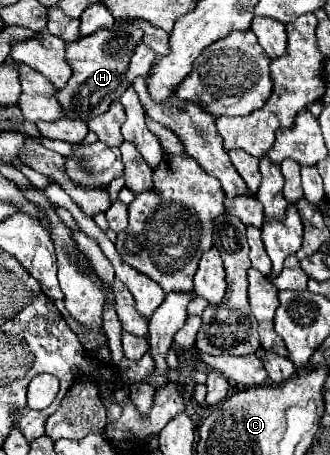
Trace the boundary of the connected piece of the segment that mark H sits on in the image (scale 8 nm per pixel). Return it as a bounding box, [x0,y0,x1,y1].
[56,18,142,122]

